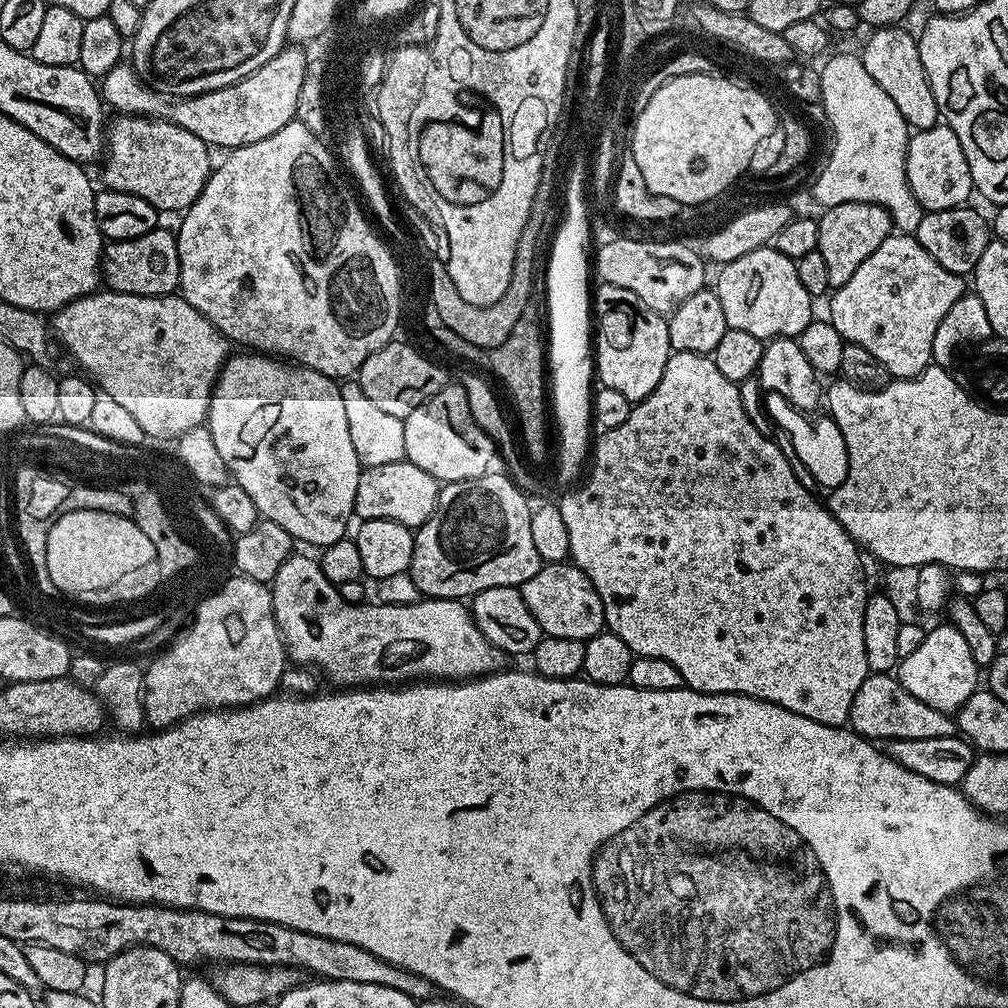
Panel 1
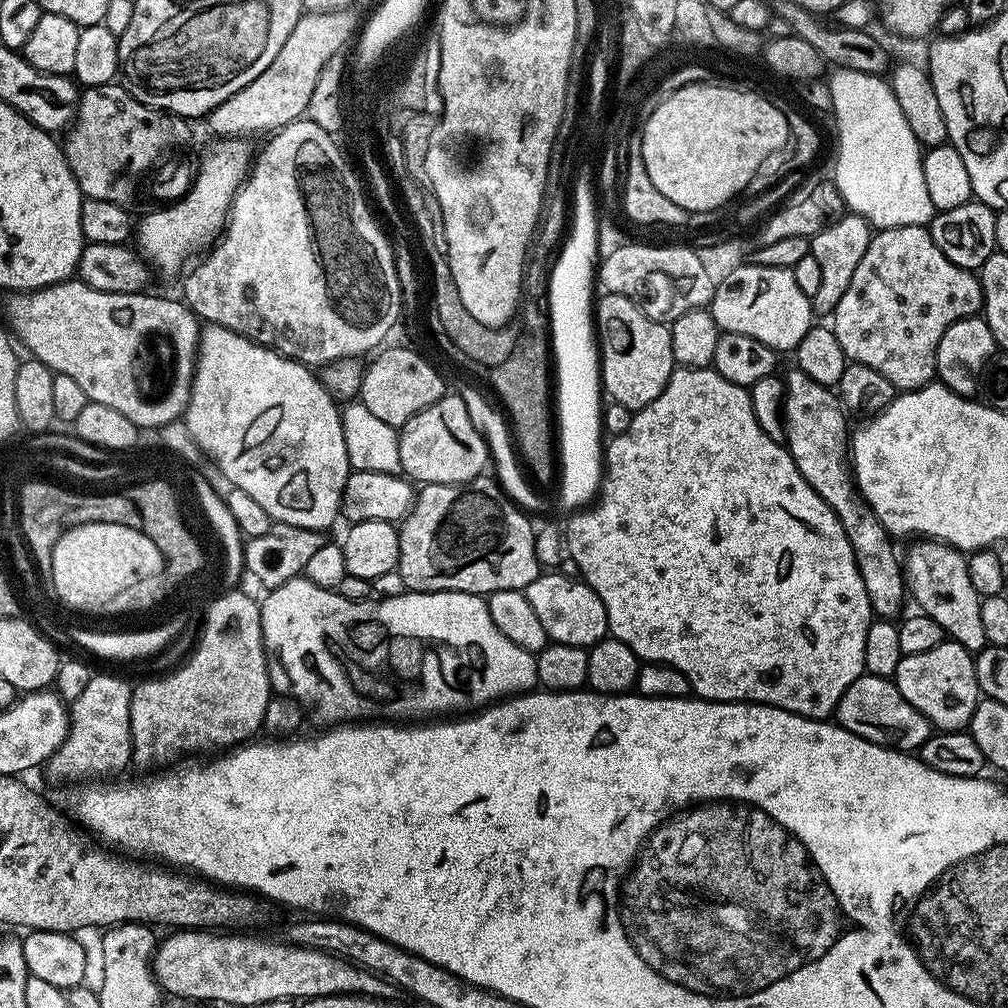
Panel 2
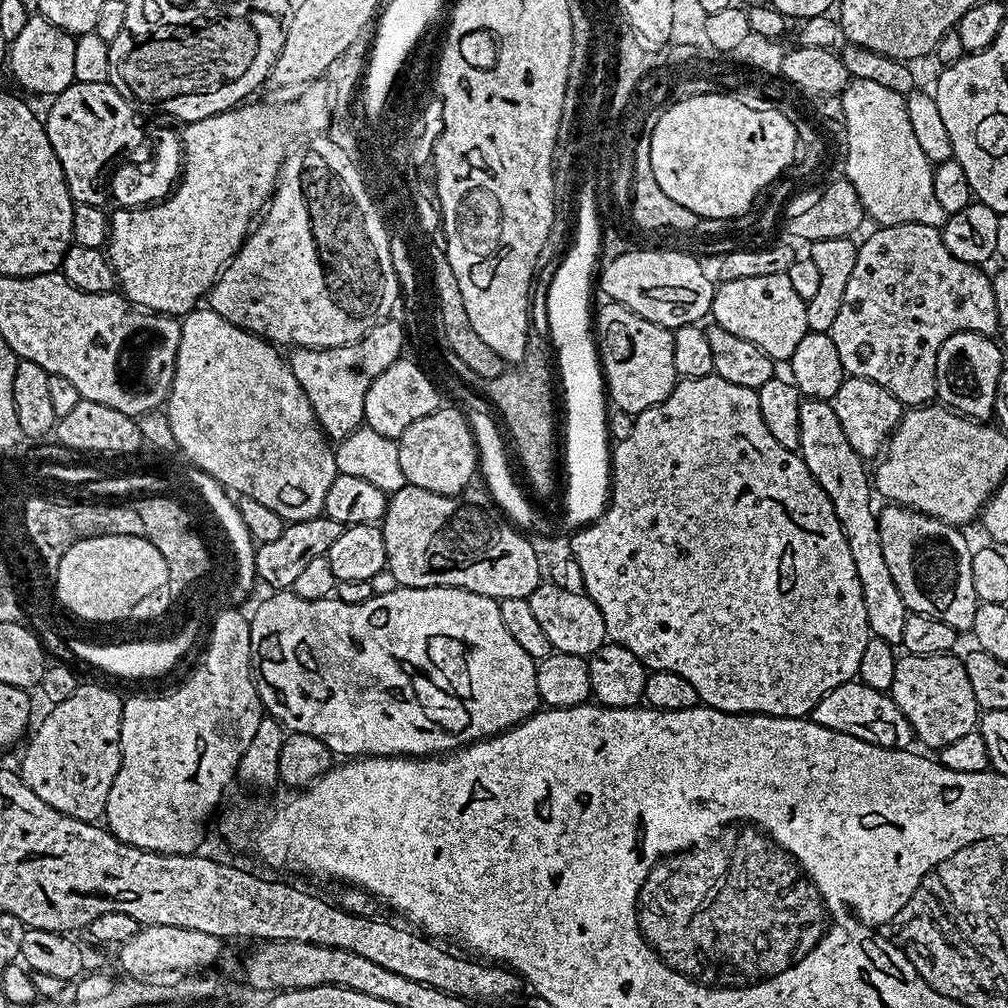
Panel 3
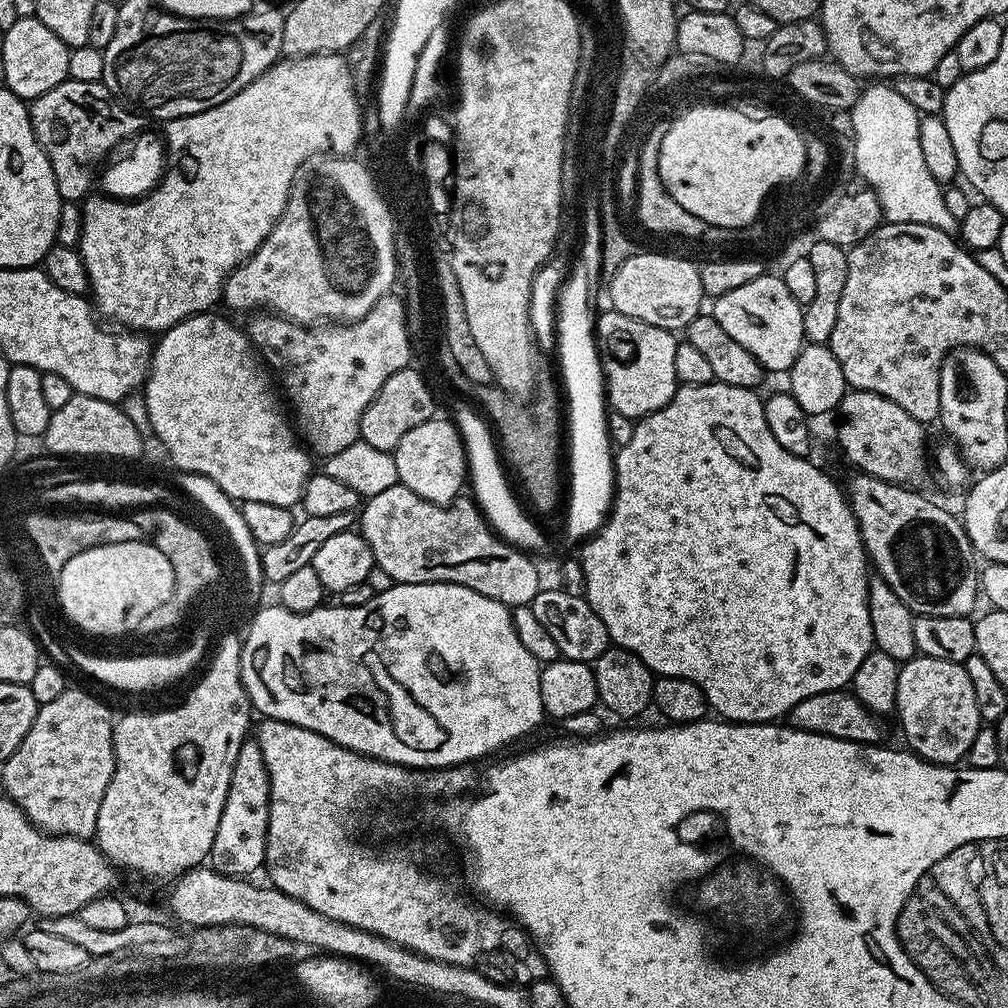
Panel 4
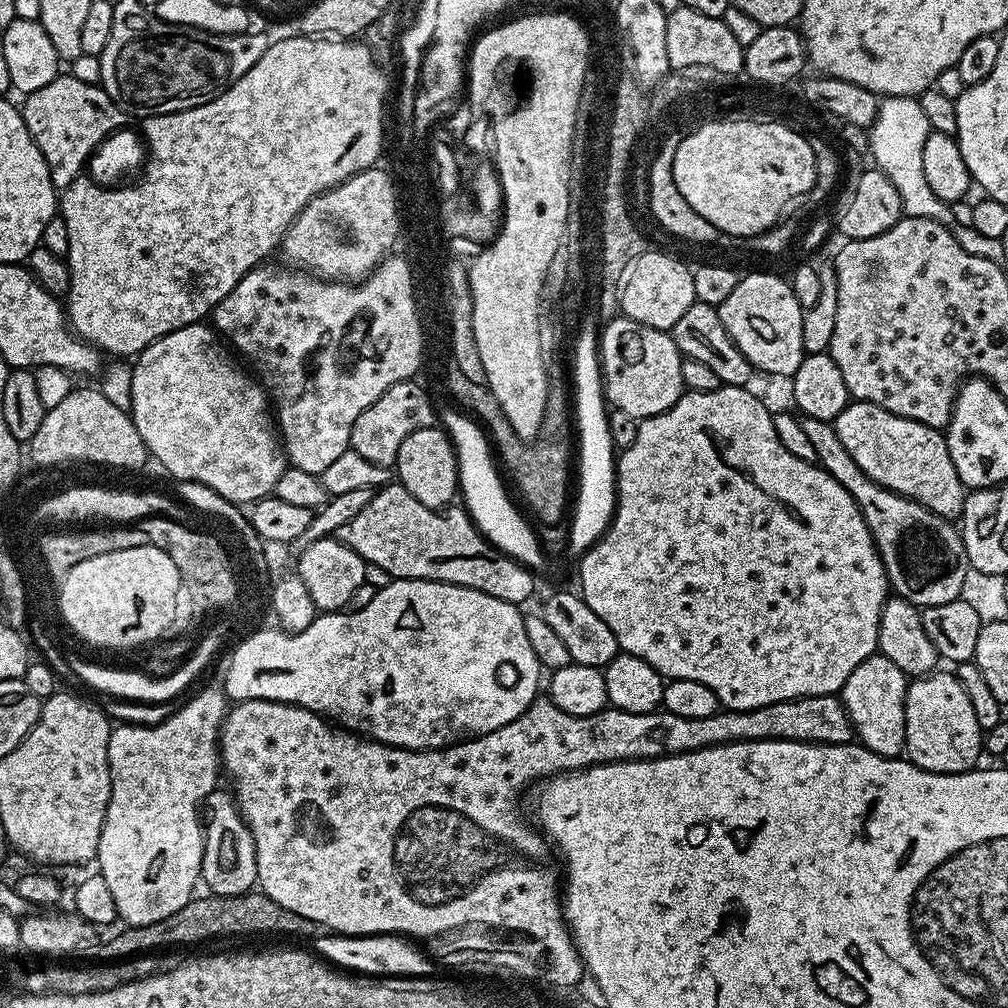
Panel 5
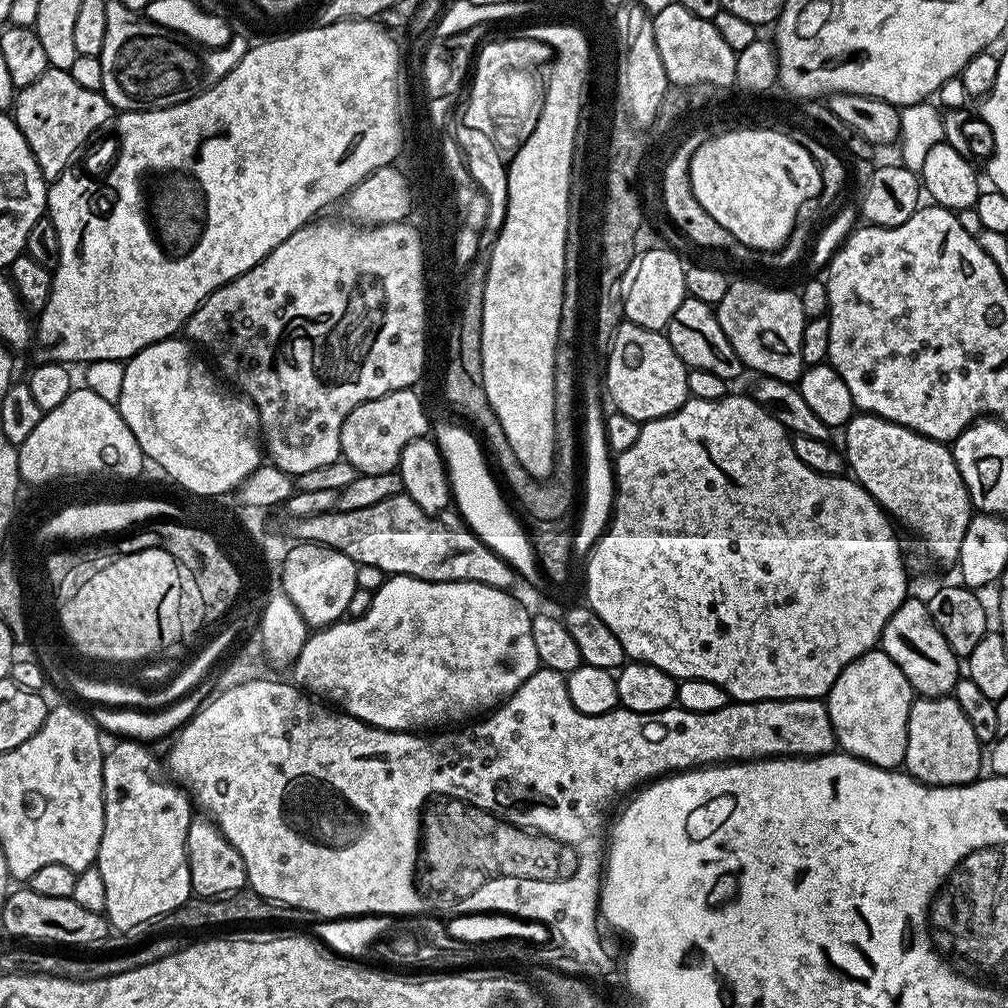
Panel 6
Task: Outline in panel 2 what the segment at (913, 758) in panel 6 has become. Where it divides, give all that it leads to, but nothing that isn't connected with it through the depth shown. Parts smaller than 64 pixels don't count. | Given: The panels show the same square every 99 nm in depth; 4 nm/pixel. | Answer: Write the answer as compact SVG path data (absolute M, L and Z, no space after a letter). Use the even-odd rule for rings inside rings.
M951 638L944 639L934 646L934 650L925 650L923 654L901 656L894 679L902 698L906 698L906 702L910 702L910 706L914 706L914 710L923 714L933 729L940 732L967 729L976 705L982 699L973 653Z

